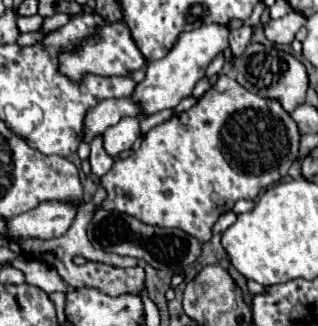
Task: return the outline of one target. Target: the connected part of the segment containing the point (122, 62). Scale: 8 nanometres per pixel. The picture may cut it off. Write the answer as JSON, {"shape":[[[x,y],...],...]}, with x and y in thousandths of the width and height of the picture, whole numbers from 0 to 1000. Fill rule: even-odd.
{"shape":[[[365,67],[365,74],[333,74],[327,86],[308,92],[308,110],[289,123],[270,123],[245,160],[195,166],[189,172],[189,215],[245,245],[264,227],[308,227],[308,233],[396,233],[415,215],[447,215],[459,209],[459,178],[428,153],[428,135],[415,129],[415,110],[403,104],[396,67]]]}

